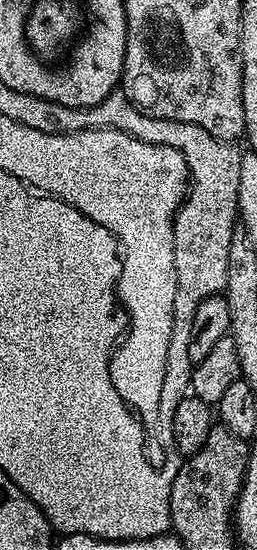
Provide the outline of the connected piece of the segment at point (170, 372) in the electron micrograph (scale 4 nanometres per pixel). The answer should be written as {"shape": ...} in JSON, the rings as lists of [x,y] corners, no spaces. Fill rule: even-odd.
{"shape":[[[16,91],[16,121],[26,127],[34,127],[34,131],[46,131],[47,133],[73,133],[75,129],[98,129],[107,127],[121,129],[132,137],[142,139],[151,145],[165,145],[174,147],[186,159],[188,164],[188,196],[184,198],[180,209],[174,219],[174,271],[176,272],[176,290],[174,291],[174,331],[170,331],[170,348],[166,354],[166,376],[162,378],[162,403],[158,403],[158,427],[154,431],[156,445],[168,457],[177,456],[174,443],[174,431],[172,420],[174,419],[174,407],[178,407],[181,399],[191,390],[192,367],[194,362],[190,359],[190,343],[192,342],[192,324],[194,323],[194,311],[198,311],[198,303],[207,297],[215,297],[223,290],[226,283],[226,255],[230,255],[230,235],[238,228],[239,207],[239,161],[241,150],[230,141],[220,141],[210,131],[202,131],[194,123],[182,123],[174,119],[158,119],[149,117],[147,113],[137,109],[129,101],[128,96],[122,91],[111,93],[102,103],[91,105],[89,109],[75,109],[59,105],[53,101],[47,101],[34,95],[26,95],[22,91]]]}

